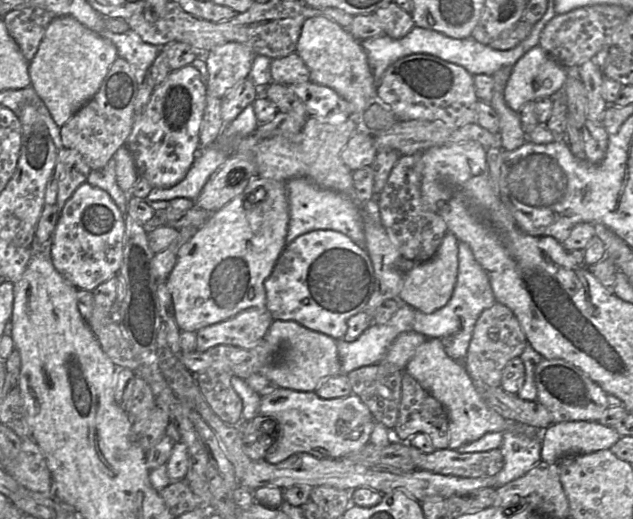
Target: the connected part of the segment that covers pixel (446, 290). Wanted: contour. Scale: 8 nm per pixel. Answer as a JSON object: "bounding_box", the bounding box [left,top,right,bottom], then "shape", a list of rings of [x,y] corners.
{"bounding_box":[397,232,458,313],"shape":[[[447,232],[430,260],[417,263],[404,274],[402,288],[397,299],[423,313],[432,313],[442,308],[449,301],[457,279],[458,243],[456,236]]]}

